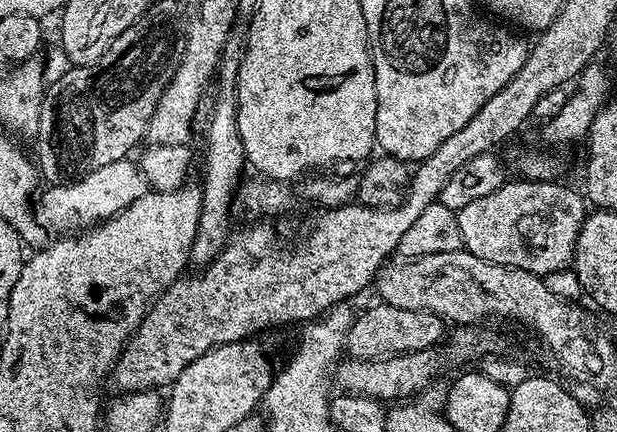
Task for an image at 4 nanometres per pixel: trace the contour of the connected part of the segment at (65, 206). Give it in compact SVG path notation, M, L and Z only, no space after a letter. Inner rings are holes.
M131 160L105 164L105 168L97 168L97 172L89 172L89 176L78 178L75 182L51 184L46 188L48 190L42 193L44 196L39 206L37 205L37 210L44 225L53 232L69 232L72 231L69 229L81 224L89 228L94 224L103 223L129 208L129 204L141 200L141 196L149 192L145 176Z

